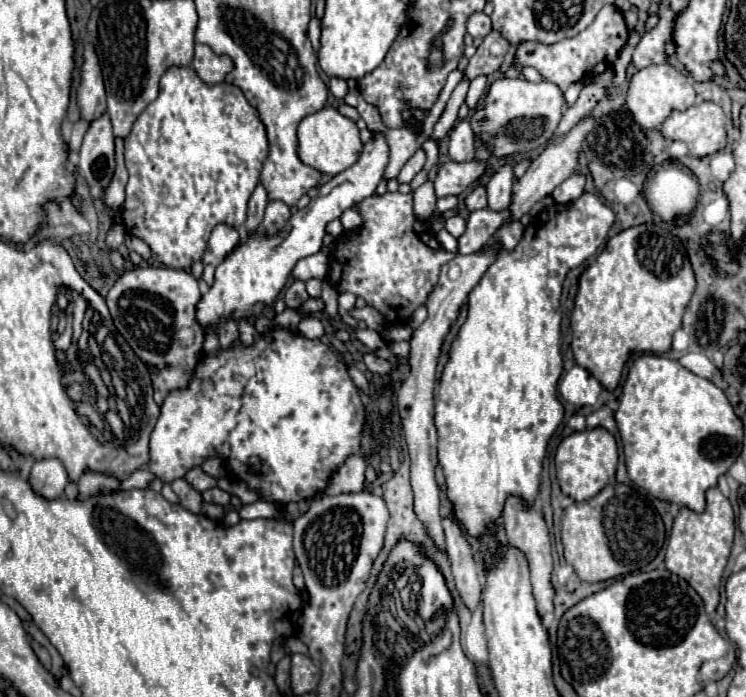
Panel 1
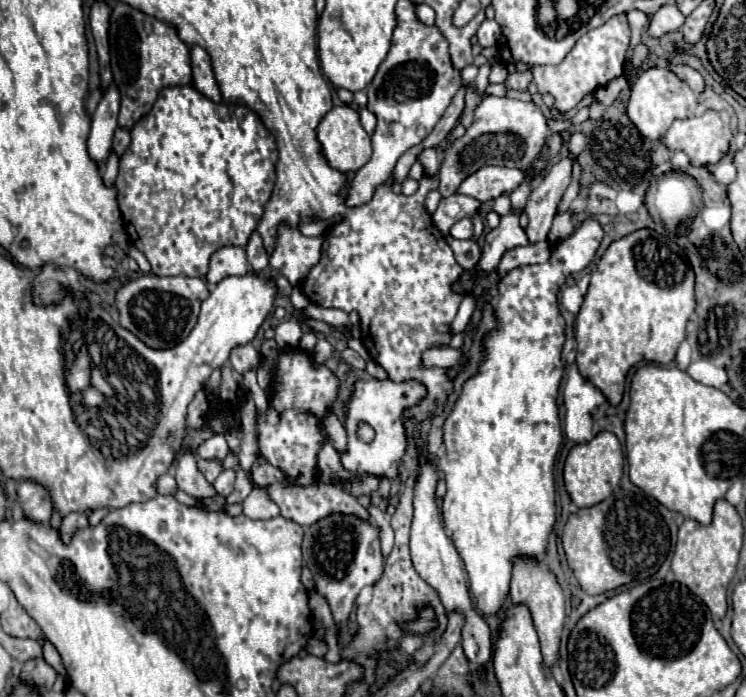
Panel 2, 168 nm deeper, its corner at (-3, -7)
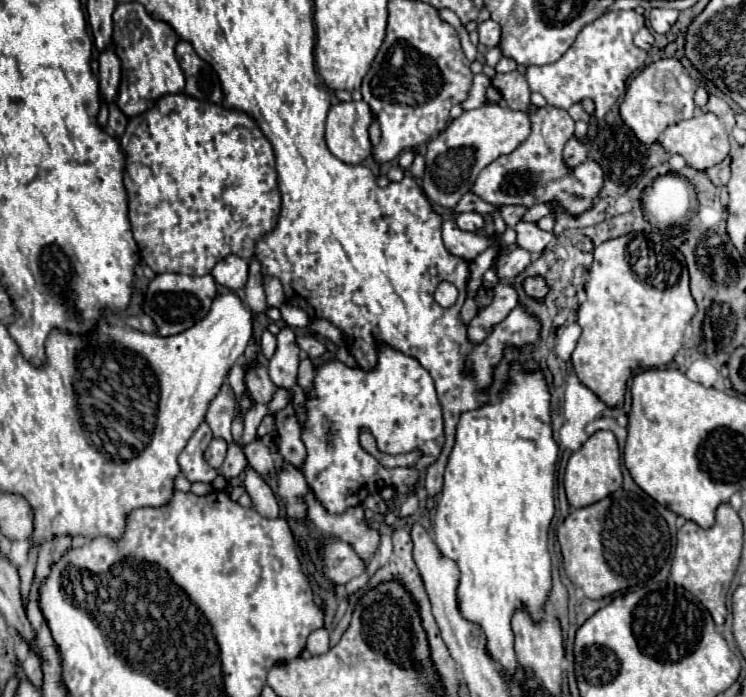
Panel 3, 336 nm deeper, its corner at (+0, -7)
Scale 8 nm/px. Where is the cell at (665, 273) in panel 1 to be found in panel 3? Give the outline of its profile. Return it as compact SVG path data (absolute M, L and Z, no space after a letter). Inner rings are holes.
M631 232L615 240L607 240L593 252L595 260L585 282L587 300L577 310L577 322L583 328L577 348L571 356L577 378L593 390L607 406L621 406L627 378L635 368L657 368L669 364L683 344L683 332L697 312L689 292L689 272L685 256L671 244L669 238Z

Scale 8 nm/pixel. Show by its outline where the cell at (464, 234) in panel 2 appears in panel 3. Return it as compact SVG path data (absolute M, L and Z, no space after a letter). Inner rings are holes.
M463 212L457 216L457 226L467 232L477 232L479 228L483 228L483 216L477 212Z

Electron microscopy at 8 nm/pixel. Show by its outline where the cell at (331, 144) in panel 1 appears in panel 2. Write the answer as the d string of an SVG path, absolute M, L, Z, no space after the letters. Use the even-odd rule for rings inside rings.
M346 104L338 106L338 108L332 108L324 118L322 122L318 124L316 128L316 138L322 146L322 154L324 158L328 160L328 164L340 172L356 172L360 170L370 154L372 154L372 148L370 148L370 136L364 132L364 128L360 126L360 120L358 120L358 112Z

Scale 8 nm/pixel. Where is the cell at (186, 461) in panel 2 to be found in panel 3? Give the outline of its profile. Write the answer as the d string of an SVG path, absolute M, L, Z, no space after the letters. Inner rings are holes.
M203 422L199 426L199 430L193 434L193 438L187 442L185 450L181 452L179 456L179 466L181 466L181 472L189 478L189 482L207 482L211 484L217 476L217 470L211 468L207 462L205 462L205 448L209 446L213 434L207 426L207 422Z

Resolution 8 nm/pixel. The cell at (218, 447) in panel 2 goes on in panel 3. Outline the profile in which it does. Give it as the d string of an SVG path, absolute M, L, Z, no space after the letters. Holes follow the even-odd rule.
M225 382L219 390L219 394L215 396L215 400L209 406L207 418L205 422L209 424L209 428L213 430L215 436L225 438L227 442L231 442L231 422L233 422L233 414L235 414L235 394L233 388Z

